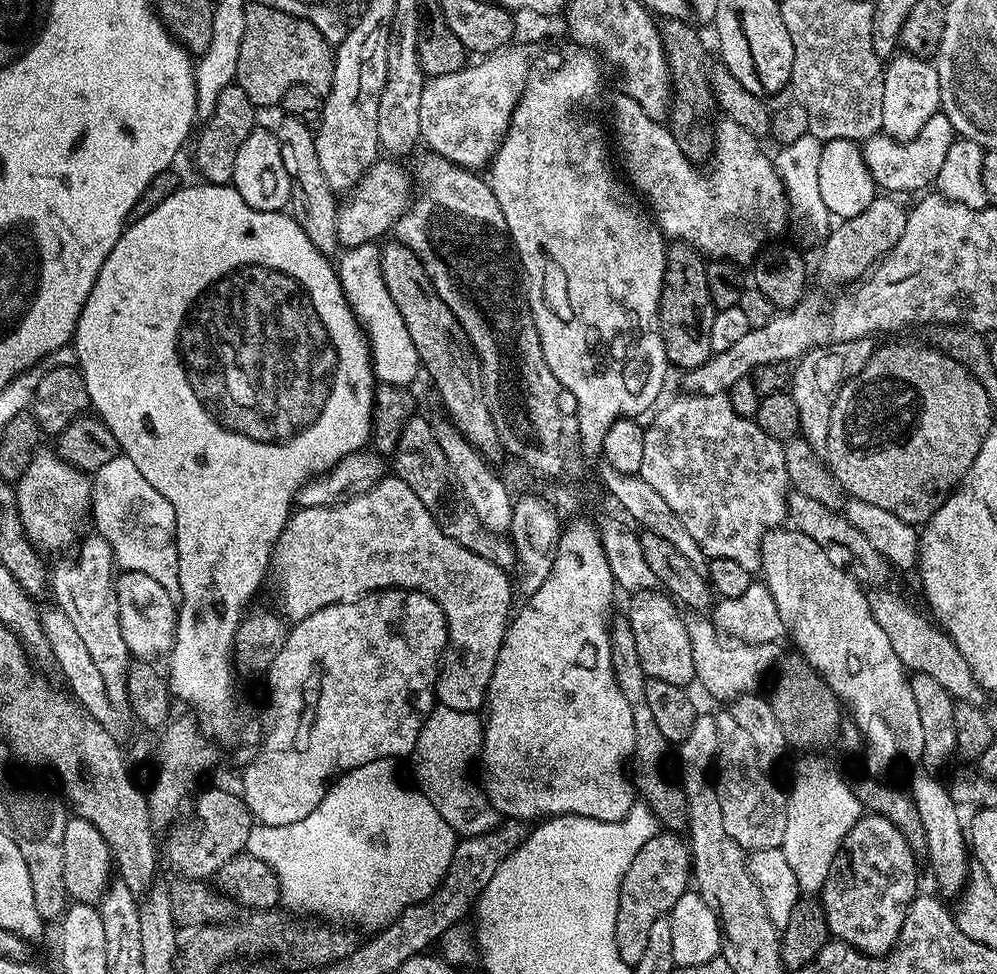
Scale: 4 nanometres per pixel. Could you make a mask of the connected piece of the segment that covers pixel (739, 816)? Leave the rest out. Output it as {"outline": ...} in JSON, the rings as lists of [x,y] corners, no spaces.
{"outline":[[[729,709],[716,710],[714,718],[718,731],[718,754],[710,779],[725,833],[745,852],[783,847],[788,813],[785,789],[782,790],[776,785],[769,778],[771,775],[758,765],[754,741],[743,727],[736,723]]]}

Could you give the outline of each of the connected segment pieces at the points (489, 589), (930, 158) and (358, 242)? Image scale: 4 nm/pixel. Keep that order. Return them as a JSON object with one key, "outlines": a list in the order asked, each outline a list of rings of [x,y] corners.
{"outlines":[[[[395,474],[387,475],[372,489],[351,495],[339,504],[297,507],[272,548],[270,568],[276,571],[276,584],[286,596],[328,596],[324,598],[330,598],[333,604],[354,600],[381,588],[415,588],[433,596],[448,623],[448,646],[436,677],[436,699],[443,707],[454,710],[479,713],[485,707],[494,662],[514,606],[513,581],[505,569],[487,562],[474,562],[471,552],[446,538],[430,510],[422,506],[422,498]]],[[[938,111],[932,118],[927,119],[926,126],[923,126],[918,136],[912,140],[898,141],[885,134],[877,134],[863,141],[862,151],[873,182],[885,193],[901,194],[900,192],[916,191],[919,193],[935,185],[938,170],[942,170],[946,153],[950,151],[950,146],[957,138],[956,131],[950,126],[950,118],[946,118],[944,112]]],[[[380,158],[372,166],[371,169],[361,178],[350,192],[350,200],[339,205],[336,217],[338,218],[338,241],[345,249],[357,248],[363,244],[370,244],[379,241],[379,236],[384,231],[391,229],[396,221],[400,219],[400,215],[408,209],[410,203],[410,192],[408,196],[408,180],[410,184],[410,176],[403,172],[396,163],[388,158]]]]}

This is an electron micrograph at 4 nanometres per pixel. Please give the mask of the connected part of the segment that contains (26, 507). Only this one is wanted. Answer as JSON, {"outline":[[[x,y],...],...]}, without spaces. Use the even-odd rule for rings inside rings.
{"outline":[[[41,450],[14,484],[16,505],[28,540],[37,549],[68,548],[75,545],[76,531],[92,507],[93,481],[89,473],[70,466],[52,450]]]}

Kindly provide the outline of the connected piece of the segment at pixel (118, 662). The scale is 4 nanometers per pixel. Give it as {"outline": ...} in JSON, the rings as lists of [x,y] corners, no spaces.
{"outline":[[[98,534],[79,545],[80,553],[69,564],[60,564],[50,574],[50,592],[56,595],[55,607],[68,615],[78,629],[86,650],[90,650],[102,678],[106,682],[109,698],[120,702],[128,695],[128,666],[130,663],[130,640],[119,625],[118,594],[116,579],[118,569],[112,559],[112,551]]]}

